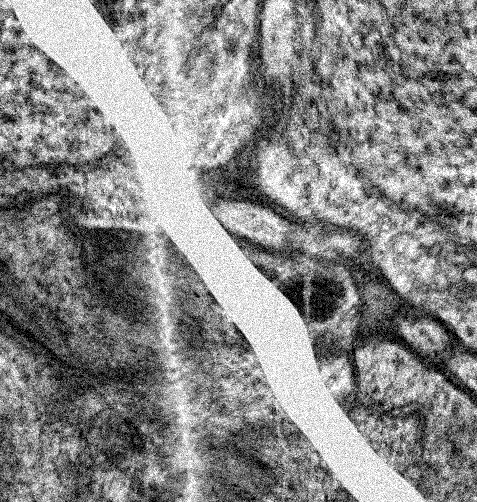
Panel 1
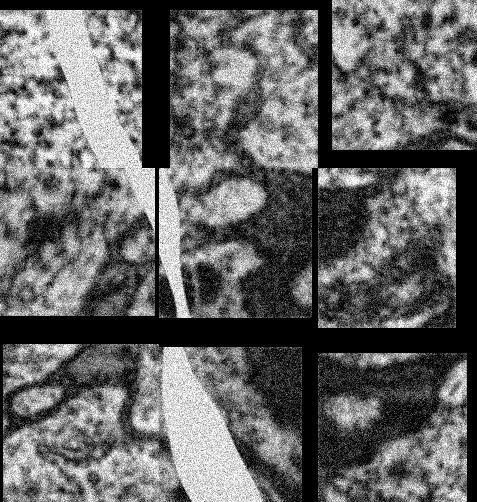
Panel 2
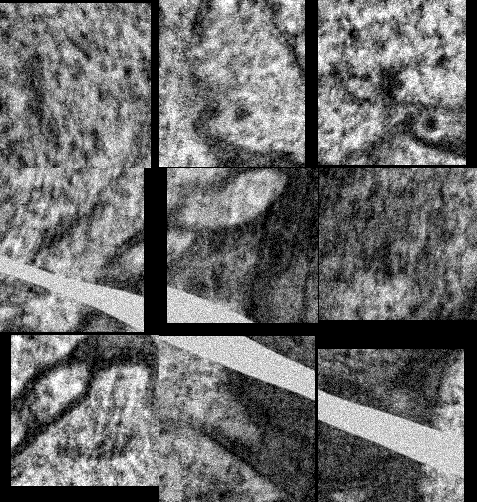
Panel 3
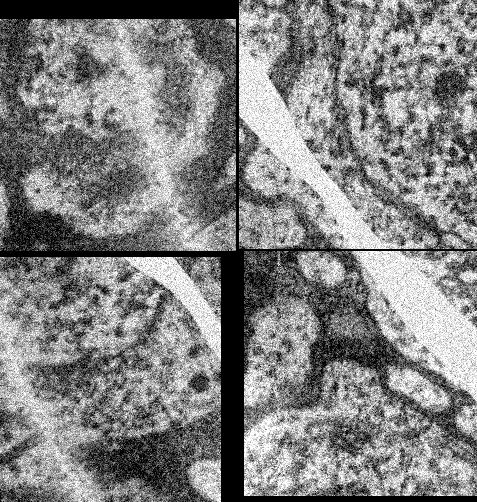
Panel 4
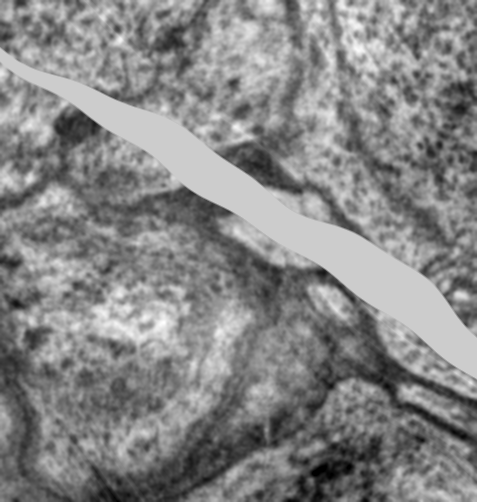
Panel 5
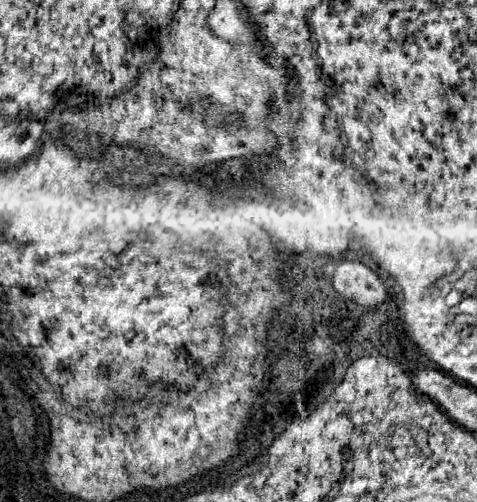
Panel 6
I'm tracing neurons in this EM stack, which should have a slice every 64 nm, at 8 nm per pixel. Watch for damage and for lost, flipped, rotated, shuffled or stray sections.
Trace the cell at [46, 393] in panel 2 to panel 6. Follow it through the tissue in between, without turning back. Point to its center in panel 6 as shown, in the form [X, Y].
[465, 404]

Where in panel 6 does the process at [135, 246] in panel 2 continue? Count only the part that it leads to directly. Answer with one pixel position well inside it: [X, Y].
[355, 282]

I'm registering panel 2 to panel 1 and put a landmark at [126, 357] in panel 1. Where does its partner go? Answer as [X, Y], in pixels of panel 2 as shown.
[345, 318]

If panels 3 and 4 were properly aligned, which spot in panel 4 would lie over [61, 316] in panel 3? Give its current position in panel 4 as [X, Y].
[380, 306]

